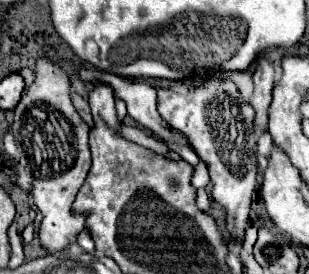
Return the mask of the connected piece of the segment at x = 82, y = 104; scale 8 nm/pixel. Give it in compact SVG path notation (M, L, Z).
M72 92L72 102L74 102L74 106L76 106L78 114L84 118L84 122L86 122L90 128L94 128L94 120L92 120L92 114L90 114L88 102L86 102L86 100L82 100L82 96L78 96L76 92Z

